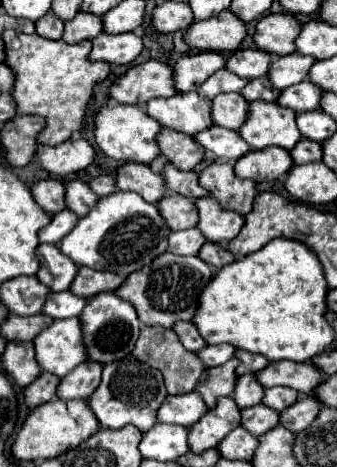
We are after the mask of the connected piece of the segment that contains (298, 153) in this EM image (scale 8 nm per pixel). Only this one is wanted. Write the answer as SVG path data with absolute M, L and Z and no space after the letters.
M301 140L291 148L291 158L293 164L307 164L307 162L317 162L321 160L321 144L313 140Z

